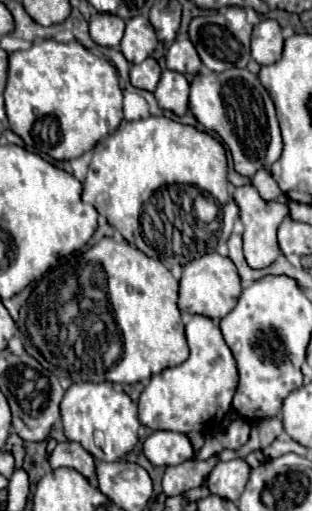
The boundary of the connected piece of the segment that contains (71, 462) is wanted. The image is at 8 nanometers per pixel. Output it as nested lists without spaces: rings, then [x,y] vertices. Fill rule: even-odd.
[[[58,443],[54,453],[50,455],[50,465],[52,469],[58,467],[68,467],[68,469],[76,469],[78,473],[82,473],[90,483],[96,483],[96,465],[94,465],[94,457],[82,449],[82,445],[78,443]]]

